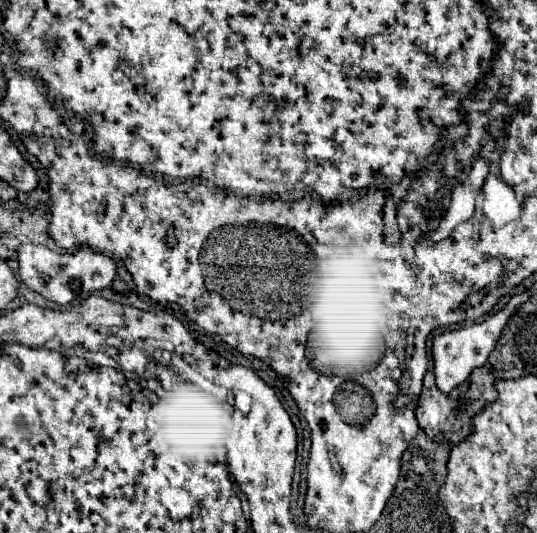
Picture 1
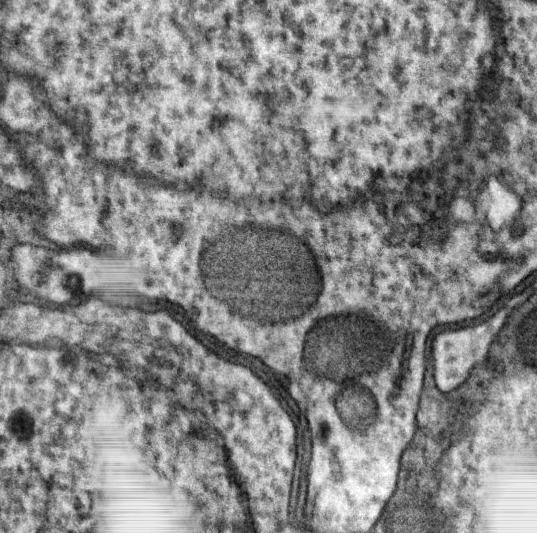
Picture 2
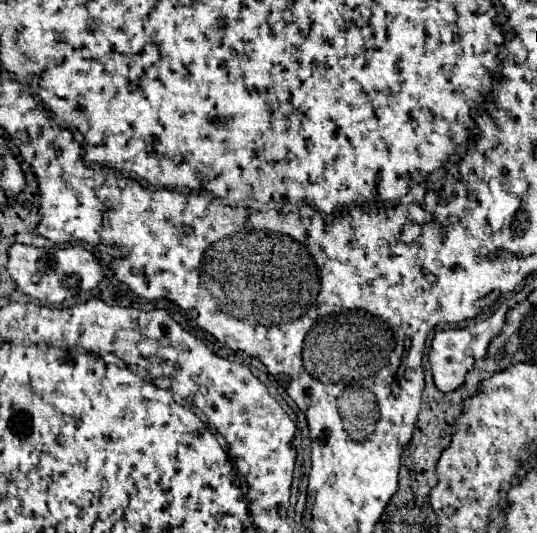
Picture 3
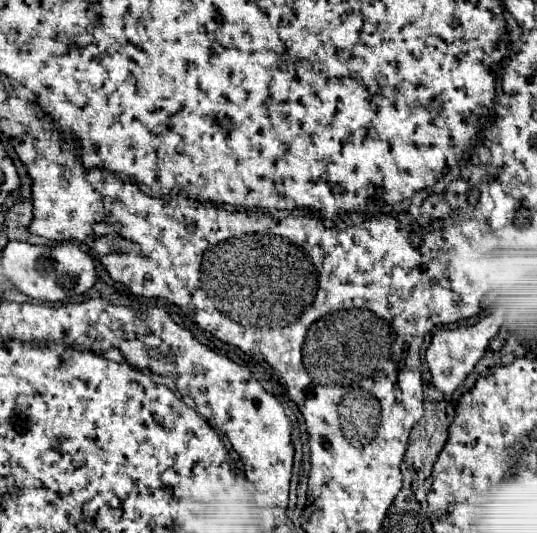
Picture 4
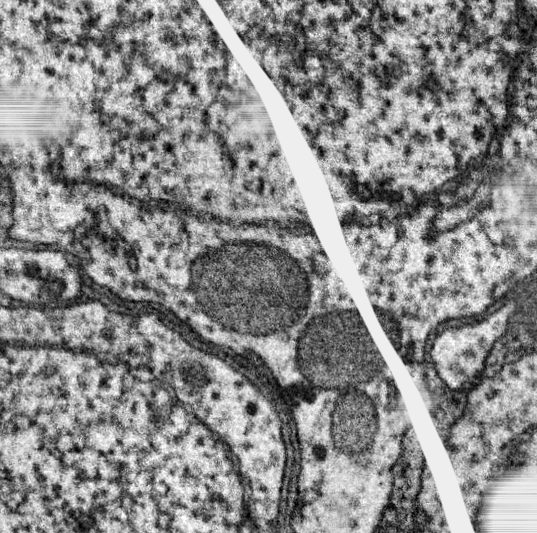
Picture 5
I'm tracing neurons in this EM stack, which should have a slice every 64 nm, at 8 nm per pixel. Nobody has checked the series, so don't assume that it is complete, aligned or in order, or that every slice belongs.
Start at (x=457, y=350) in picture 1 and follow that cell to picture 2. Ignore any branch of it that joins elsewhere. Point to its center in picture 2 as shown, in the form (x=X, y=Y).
(x=455, y=352)

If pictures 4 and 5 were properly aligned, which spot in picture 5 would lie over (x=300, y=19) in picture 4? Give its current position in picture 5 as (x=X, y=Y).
(x=305, y=16)

